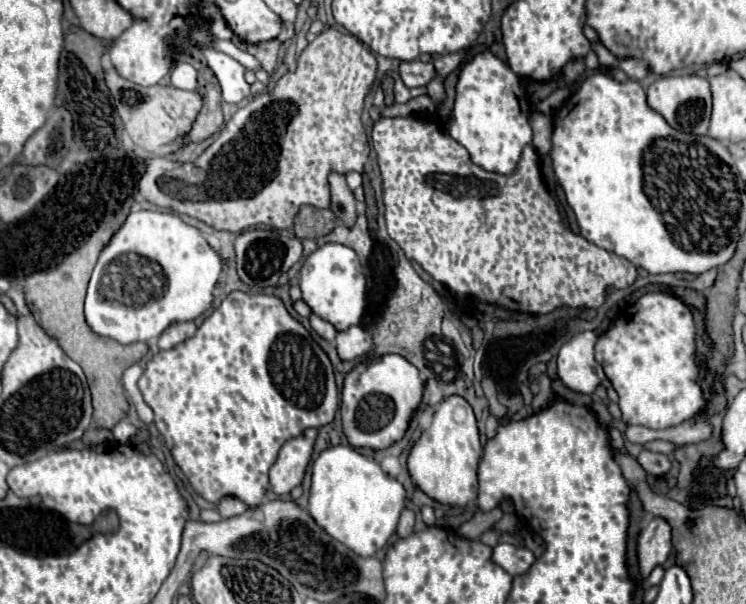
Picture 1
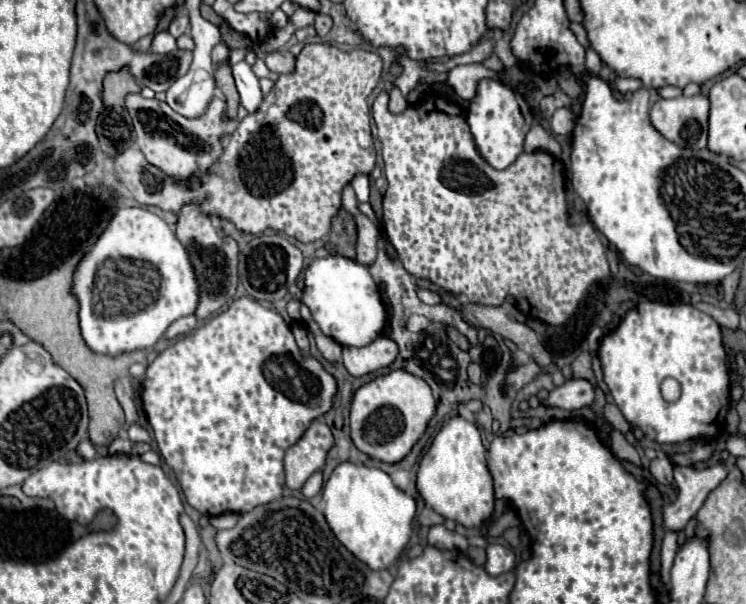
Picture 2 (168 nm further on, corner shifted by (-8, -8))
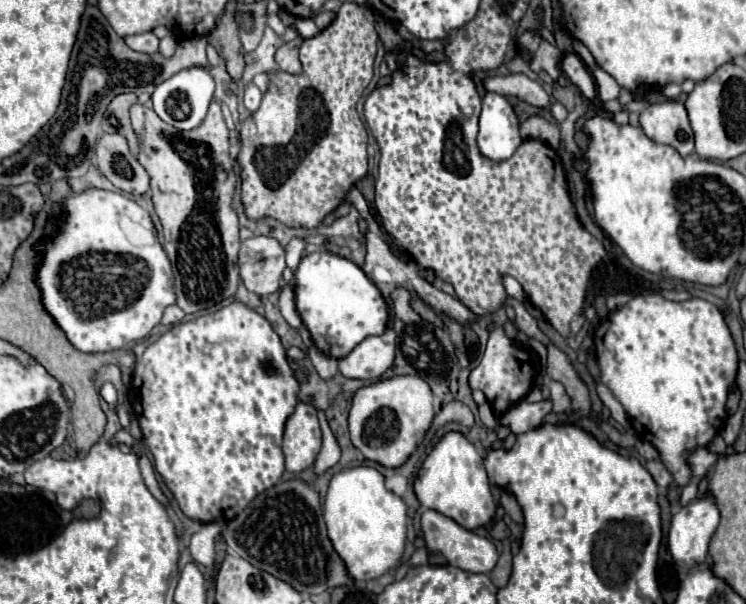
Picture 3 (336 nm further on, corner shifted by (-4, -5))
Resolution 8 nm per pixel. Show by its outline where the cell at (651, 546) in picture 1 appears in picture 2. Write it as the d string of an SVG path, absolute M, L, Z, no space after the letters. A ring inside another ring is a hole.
M716 462L708 468L674 468L674 480L678 484L678 498L676 502L668 504L662 512L664 528L668 532L682 532L690 518L700 510L708 494L718 488L728 476L728 470L722 462Z

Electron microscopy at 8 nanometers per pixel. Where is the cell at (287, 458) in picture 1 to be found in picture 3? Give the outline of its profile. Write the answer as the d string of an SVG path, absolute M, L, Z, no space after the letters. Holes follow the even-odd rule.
M298 403L284 427L284 457L286 469L300 473L312 467L322 445L322 433L316 417L316 409L308 403Z

